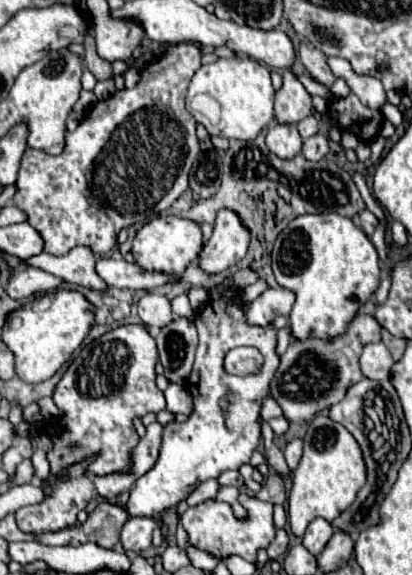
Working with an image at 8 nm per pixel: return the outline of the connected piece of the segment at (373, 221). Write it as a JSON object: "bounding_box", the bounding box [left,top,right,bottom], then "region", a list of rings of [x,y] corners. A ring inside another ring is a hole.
{"bounding_box":[358,210,378,236],"region":[[[362,210],[358,216],[360,216],[360,228],[366,232],[366,236],[372,236],[374,228],[378,226],[378,218],[370,210]]]}

